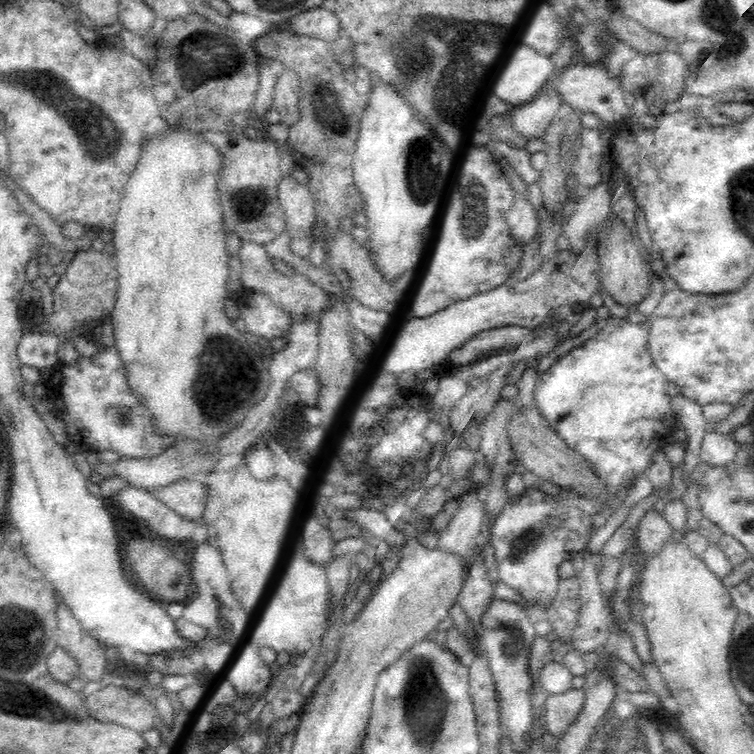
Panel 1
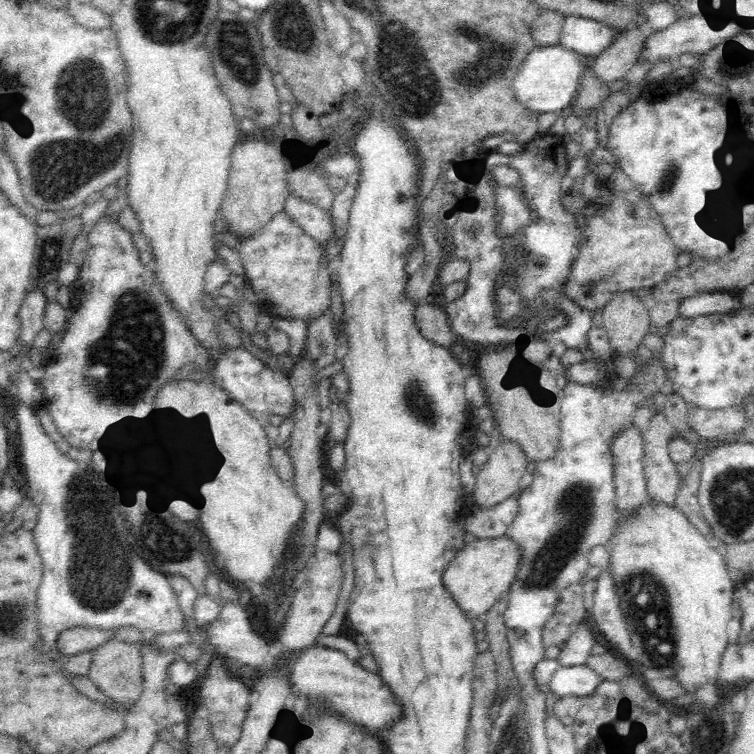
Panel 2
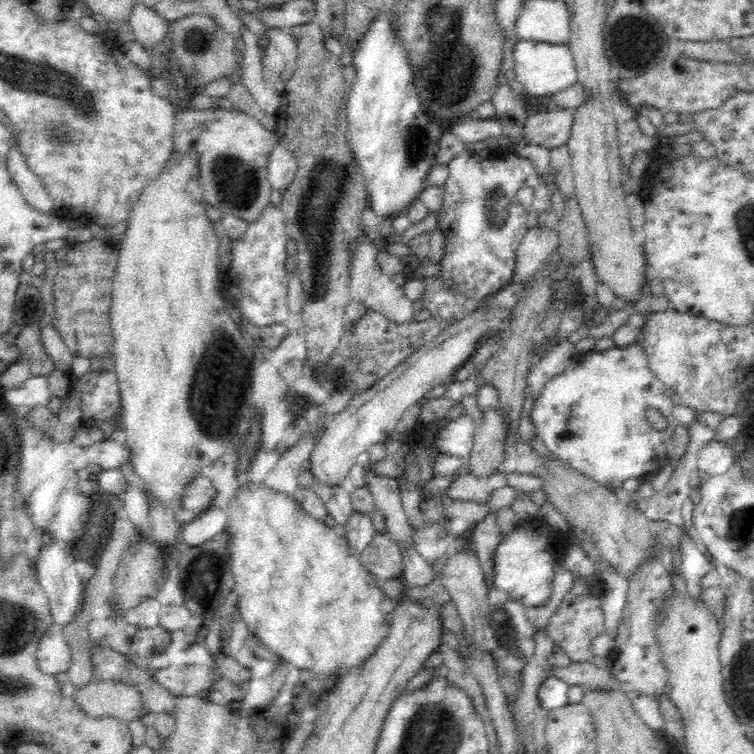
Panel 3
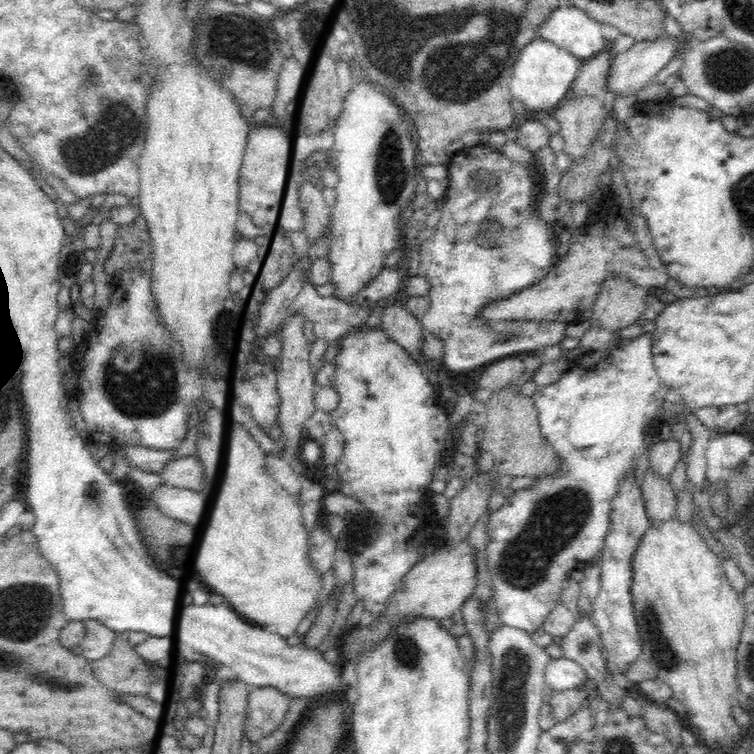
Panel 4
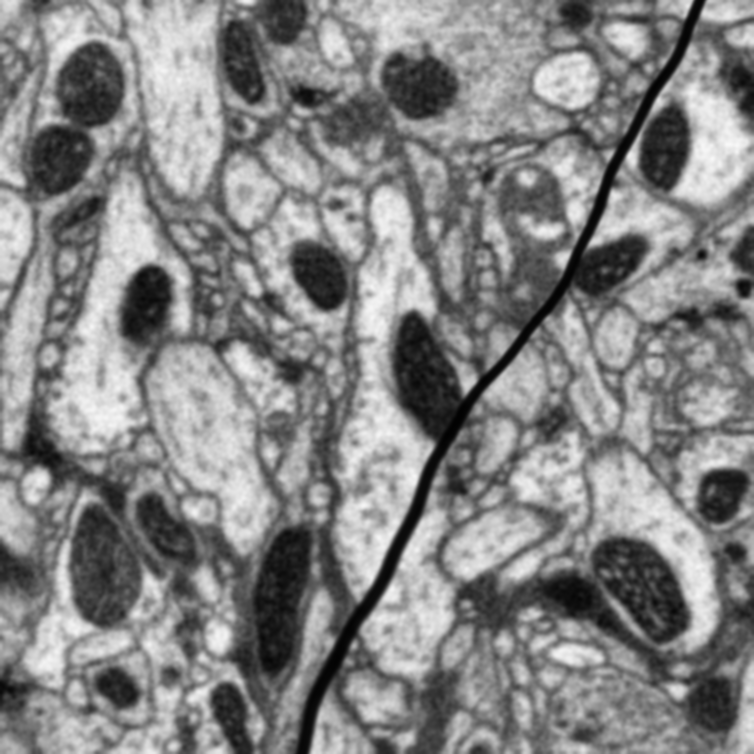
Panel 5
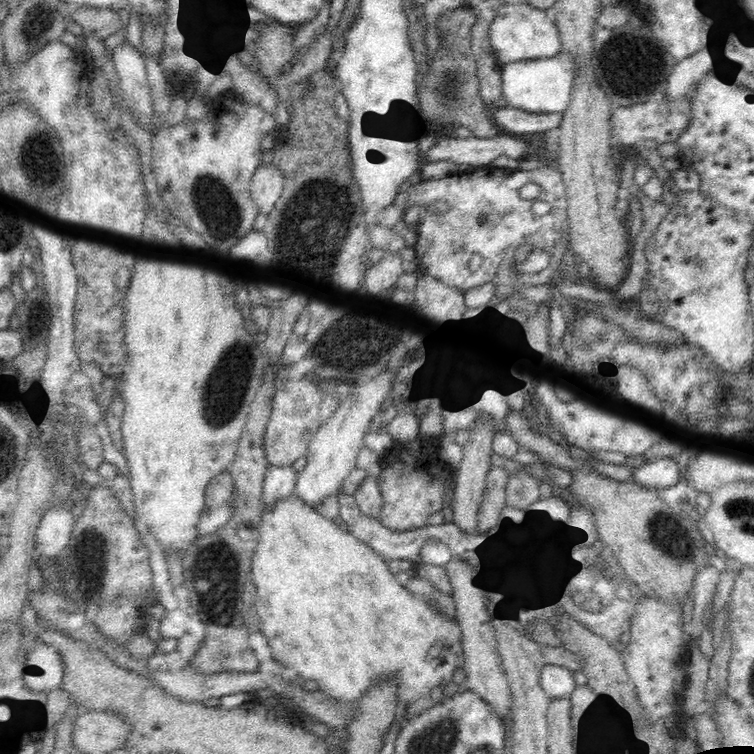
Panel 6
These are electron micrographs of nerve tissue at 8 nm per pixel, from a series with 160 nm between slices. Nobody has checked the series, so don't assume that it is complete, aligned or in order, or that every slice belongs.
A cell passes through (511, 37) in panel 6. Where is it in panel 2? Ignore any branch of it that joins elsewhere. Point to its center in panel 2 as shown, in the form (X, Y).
(585, 36)

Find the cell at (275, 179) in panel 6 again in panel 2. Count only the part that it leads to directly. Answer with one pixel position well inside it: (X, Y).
(316, 223)

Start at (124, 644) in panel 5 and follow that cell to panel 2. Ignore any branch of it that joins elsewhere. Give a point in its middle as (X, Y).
(72, 641)

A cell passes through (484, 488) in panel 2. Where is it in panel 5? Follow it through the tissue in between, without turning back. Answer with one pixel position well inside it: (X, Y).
(501, 433)

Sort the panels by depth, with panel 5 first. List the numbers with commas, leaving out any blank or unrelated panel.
5, 2, 4, 1, 3, 6

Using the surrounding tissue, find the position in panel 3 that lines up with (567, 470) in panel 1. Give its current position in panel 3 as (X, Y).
(572, 486)

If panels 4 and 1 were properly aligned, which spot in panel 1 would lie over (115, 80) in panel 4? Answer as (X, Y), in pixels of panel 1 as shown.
(106, 98)

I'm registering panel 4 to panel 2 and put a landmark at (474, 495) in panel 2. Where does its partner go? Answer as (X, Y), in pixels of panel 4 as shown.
(453, 495)

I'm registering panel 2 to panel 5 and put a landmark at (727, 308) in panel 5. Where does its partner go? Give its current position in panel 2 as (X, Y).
(737, 304)

